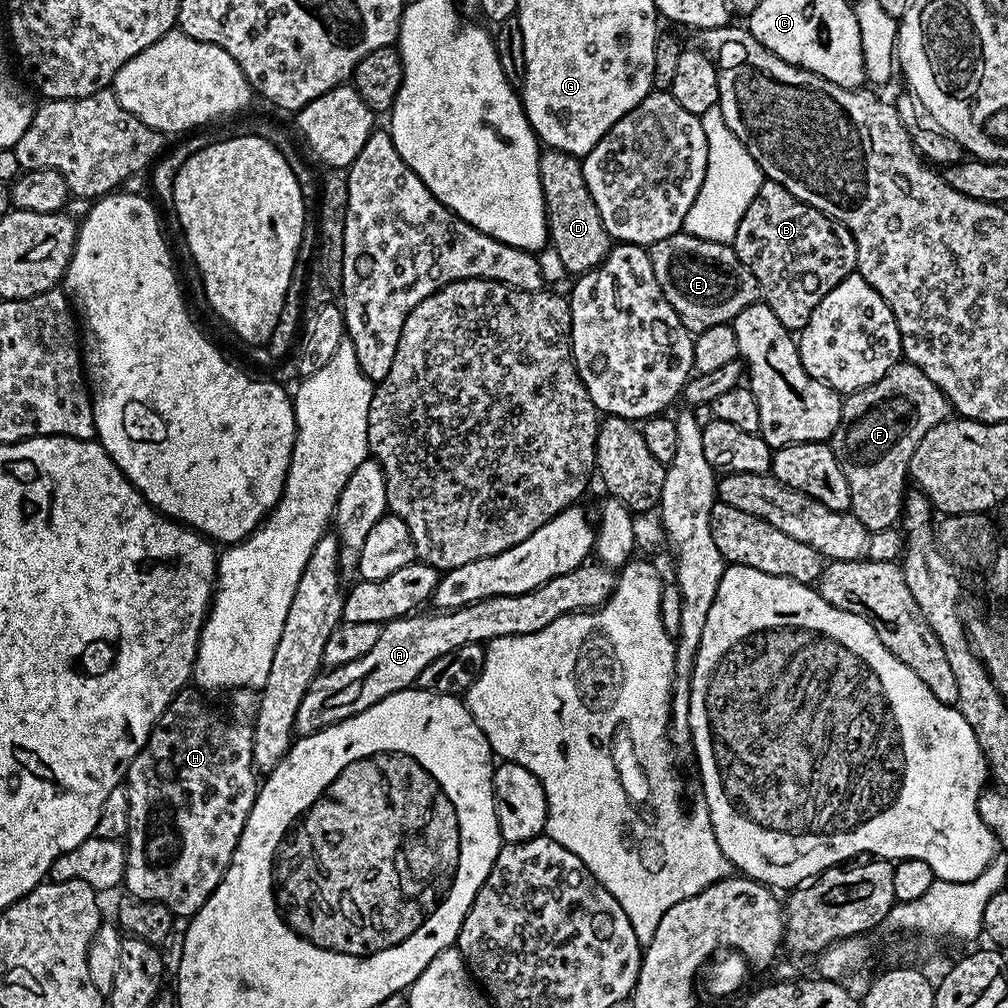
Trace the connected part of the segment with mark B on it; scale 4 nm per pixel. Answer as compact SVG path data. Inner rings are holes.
M765 179L760 186L760 193L750 202L746 214L742 214L742 222L736 231L734 247L738 258L754 274L759 291L762 293L763 303L774 310L778 322L790 330L799 330L806 326L814 306L838 286L848 276L856 272L856 243L837 220L832 220L817 208L811 208L806 202L794 198L790 190L773 180Z

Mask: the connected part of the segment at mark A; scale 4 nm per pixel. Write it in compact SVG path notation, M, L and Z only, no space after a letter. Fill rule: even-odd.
M585 562L570 574L550 578L550 582L526 594L482 598L470 606L431 610L425 616L409 614L390 620L381 627L378 642L374 642L374 647L366 650L362 658L354 658L354 662L346 662L337 668L328 668L314 677L298 705L298 714L294 718L295 735L314 734L382 702L382 698L390 694L413 687L418 674L422 674L434 658L442 658L442 654L450 654L450 650L458 650L458 646L487 645L494 638L534 634L571 612L599 610L612 597L617 579L617 573L607 564Z

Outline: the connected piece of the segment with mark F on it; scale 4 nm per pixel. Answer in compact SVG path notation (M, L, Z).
M898 362L878 382L866 386L857 392L849 392L843 397L840 406L840 424L832 435L830 447L836 455L838 466L842 466L842 474L846 474L846 486L850 486L850 510L868 528L869 533L880 532L887 528L895 528L901 523L904 510L904 497L910 477L908 463L922 438L926 438L926 430L938 426L949 419L950 405L948 400L918 370L918 366L907 362Z

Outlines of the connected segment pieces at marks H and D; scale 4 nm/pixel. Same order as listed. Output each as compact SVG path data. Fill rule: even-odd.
M186 686L172 699L170 706L166 706L166 710L160 715L158 722L152 728L150 735L148 735L148 740L144 744L143 750L130 762L126 777L128 801L130 802L130 826L126 837L128 853L126 854L123 887L129 896L137 896L140 900L153 900L162 906L166 906L173 916L186 915L192 917L204 905L206 898L210 898L210 894L218 886L218 882L230 866L230 858L238 846L240 835L246 826L246 818L254 806L258 791L258 769L254 762L252 724L248 722L243 724L240 720L227 720L222 713L215 712L199 694L201 695L195 687Z
M548 148L540 153L538 174L542 182L550 248L556 251L561 266L573 274L599 267L610 249L610 237L606 226L602 226L602 214L598 214L598 206L594 206L594 198L590 198L583 163L562 150Z

